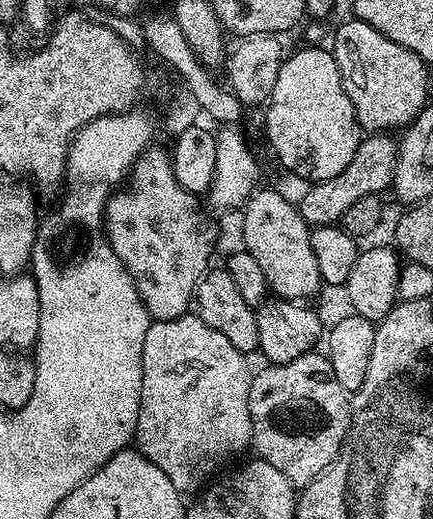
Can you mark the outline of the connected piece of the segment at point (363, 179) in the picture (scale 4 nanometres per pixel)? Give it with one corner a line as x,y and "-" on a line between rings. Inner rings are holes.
370,134
359,139
358,149
340,174
336,178
319,180
311,183
310,188
303,194
302,200
297,201
298,212
307,224
314,228
319,228
325,224
338,224
344,214
355,202
360,202
360,198
365,196
377,196
385,193
394,183
394,170
396,168
396,158
398,157
398,140
390,134

